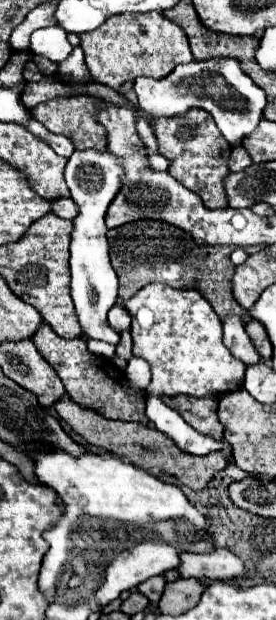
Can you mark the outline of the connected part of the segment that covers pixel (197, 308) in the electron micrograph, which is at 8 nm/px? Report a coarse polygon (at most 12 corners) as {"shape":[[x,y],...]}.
{"shape":[[196,289],[122,301],[148,395],[220,397],[246,365]]}

